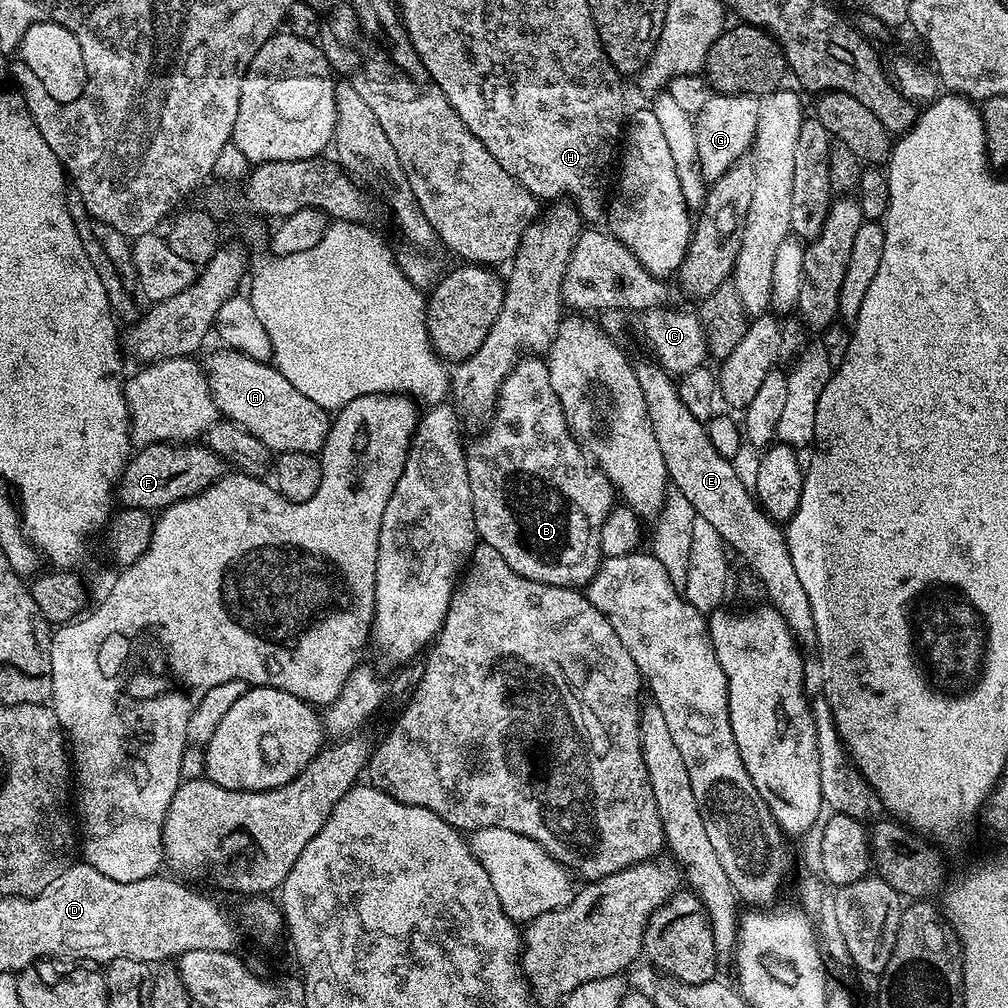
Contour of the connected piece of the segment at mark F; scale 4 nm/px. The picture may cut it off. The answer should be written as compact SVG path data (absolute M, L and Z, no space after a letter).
M200 442L146 444L139 451L129 459L116 485L116 496L124 508L141 508L156 514L174 502L198 495L226 475L225 461Z

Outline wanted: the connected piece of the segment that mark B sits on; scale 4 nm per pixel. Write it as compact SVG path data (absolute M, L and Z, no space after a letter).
M528 354L516 361L508 377L500 383L496 407L480 434L466 448L477 537L494 546L502 554L502 562L522 574L522 578L563 588L587 585L602 559L600 527L614 507L614 489L569 432L550 386L548 365L539 355Z

